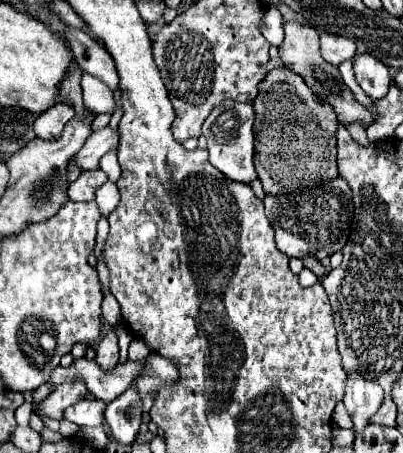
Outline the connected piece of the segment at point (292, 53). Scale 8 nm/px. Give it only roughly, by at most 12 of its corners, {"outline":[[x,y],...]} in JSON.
{"outline":[[285,23],[287,69],[327,101],[341,125],[373,123],[319,51],[319,31]]}

